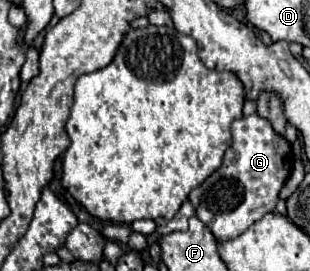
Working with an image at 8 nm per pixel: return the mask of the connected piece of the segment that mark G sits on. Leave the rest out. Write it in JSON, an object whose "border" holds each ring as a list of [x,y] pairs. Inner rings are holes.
{"border":[[[257,113],[233,121],[231,133],[233,143],[223,157],[223,165],[189,195],[197,217],[209,227],[217,241],[237,237],[263,215],[273,211],[279,199],[279,189],[287,181],[293,165],[291,145],[271,129],[267,119]]]}

